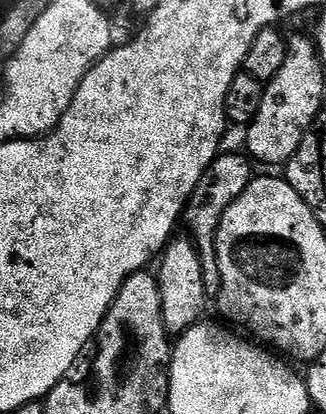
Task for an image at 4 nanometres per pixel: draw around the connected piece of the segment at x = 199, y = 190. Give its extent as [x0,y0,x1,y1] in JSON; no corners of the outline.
[183,152,255,298]

